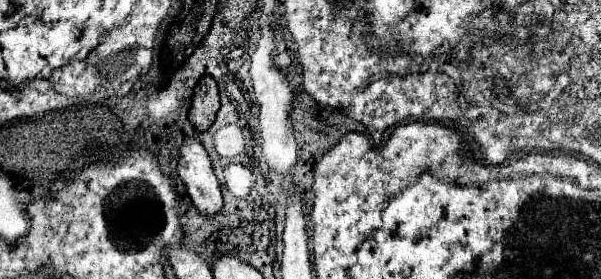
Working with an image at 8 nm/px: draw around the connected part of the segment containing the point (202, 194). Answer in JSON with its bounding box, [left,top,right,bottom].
[177,138,223,214]

